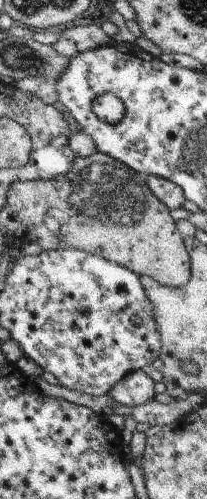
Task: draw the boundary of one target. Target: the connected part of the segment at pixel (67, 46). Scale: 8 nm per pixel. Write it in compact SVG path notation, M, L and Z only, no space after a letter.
M93 24L77 25L59 34L59 39L51 45L51 49L63 57L72 58L87 49L109 45L112 39L99 27Z

